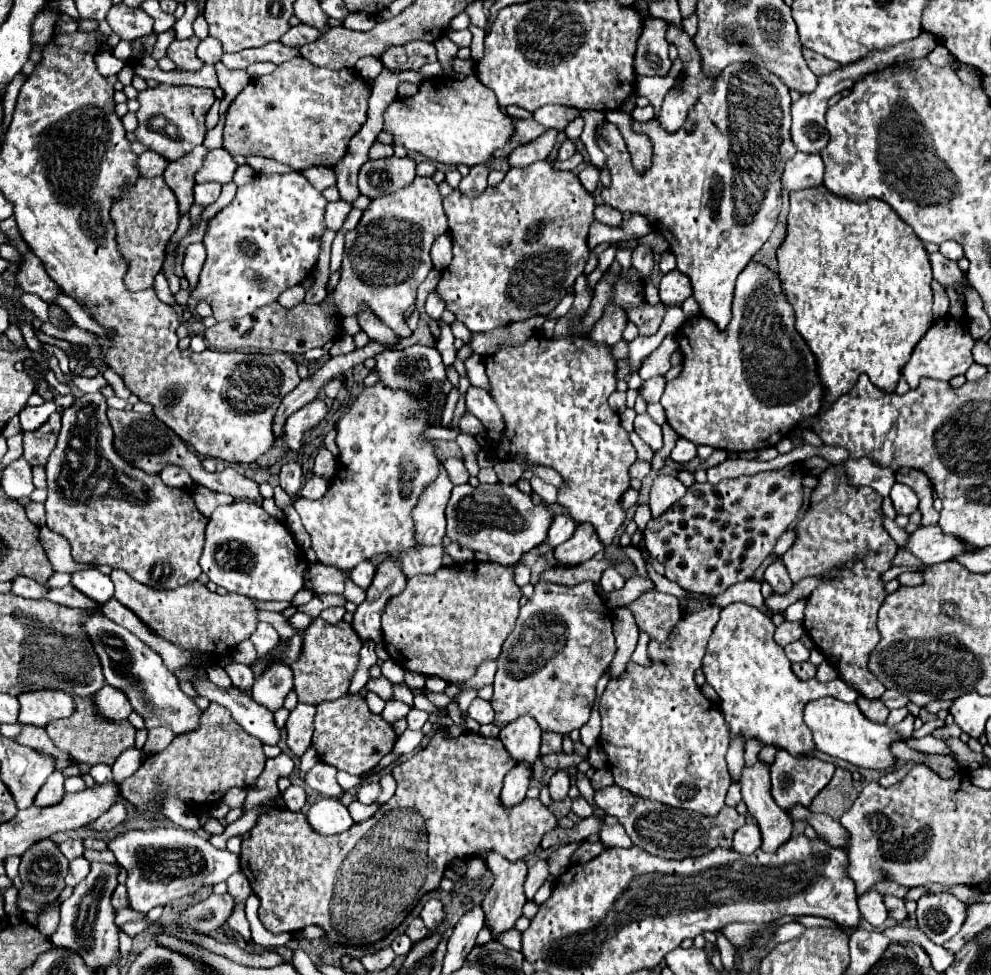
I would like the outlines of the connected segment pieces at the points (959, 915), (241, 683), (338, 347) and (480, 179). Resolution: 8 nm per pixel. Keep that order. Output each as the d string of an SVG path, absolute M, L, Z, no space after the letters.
M930 894L918 900L918 928L934 944L944 944L944 940L950 940L960 930L960 924L964 924L964 916L966 904L954 894Z
M230 662L226 668L224 668L232 680L232 684L240 690L250 690L252 684L254 684L254 674L250 670L250 666L244 666L244 664L238 664L238 662Z
M340 336L334 340L332 348L330 348L330 356L340 356L340 354L348 354L352 352L356 346L354 346L354 340L352 336Z
M480 164L480 168L470 168L470 174L466 178L462 178L458 190L464 196L478 196L486 190L486 178L488 178L488 164Z

